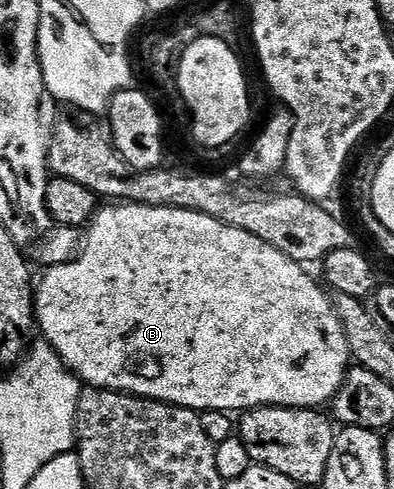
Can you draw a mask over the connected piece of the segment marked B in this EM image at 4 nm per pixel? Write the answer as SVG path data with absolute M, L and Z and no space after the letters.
M118 202L114 208L105 208L105 206L97 209L96 215L88 228L88 239L85 241L85 251L91 252L94 257L90 260L90 272L94 276L106 276L110 272L110 268L114 271L114 288L73 288L72 285L66 284L66 280L62 276L46 276L42 280L42 285L37 285L36 295L34 297L34 314L36 317L37 327L43 332L45 341L56 350L58 357L66 363L67 368L82 381L83 385L91 388L107 388L113 392L126 392L130 396L143 396L149 400L159 400L165 404L175 404L181 408L191 408L193 412L228 412L231 414L241 414L252 408L313 408L321 409L321 404L329 405L333 401L335 394L340 390L340 386L346 381L346 374L352 364L350 354L350 343L346 337L346 331L342 325L342 320L338 316L337 307L328 297L322 293L323 285L313 280L309 276L307 269L303 265L297 264L292 258L288 258L280 250L276 250L268 242L264 242L260 238L256 238L252 234L248 234L239 228L228 226L224 222L220 222L211 216L205 216L199 212L192 210L184 210L183 208L157 208L156 206L148 206L141 202Z

